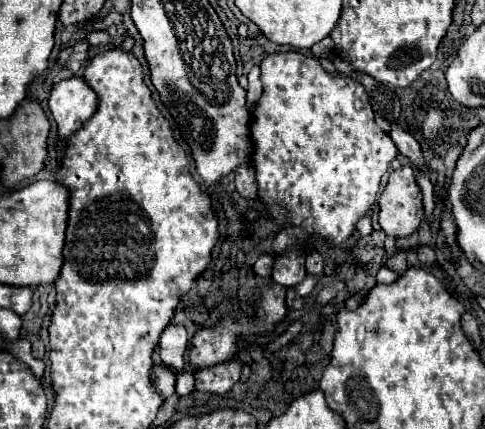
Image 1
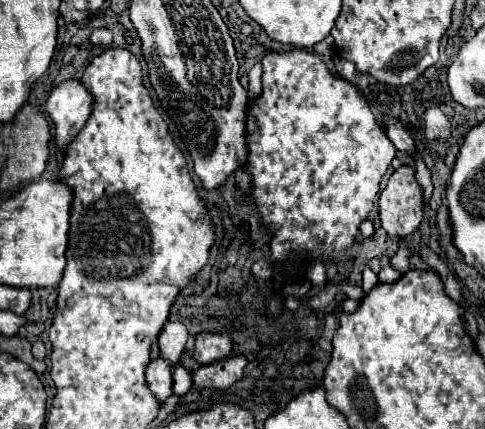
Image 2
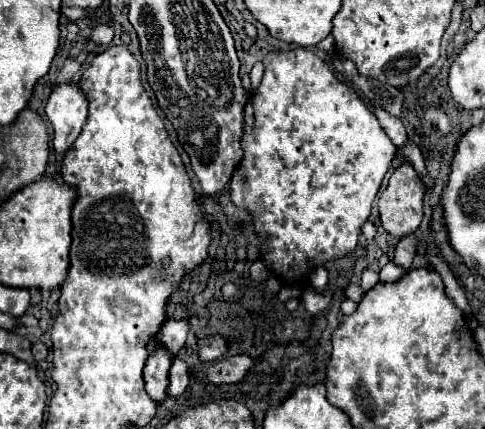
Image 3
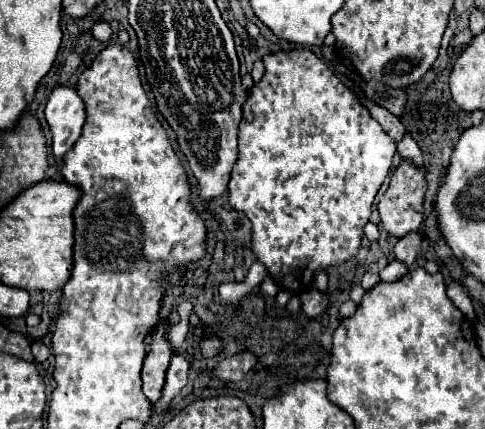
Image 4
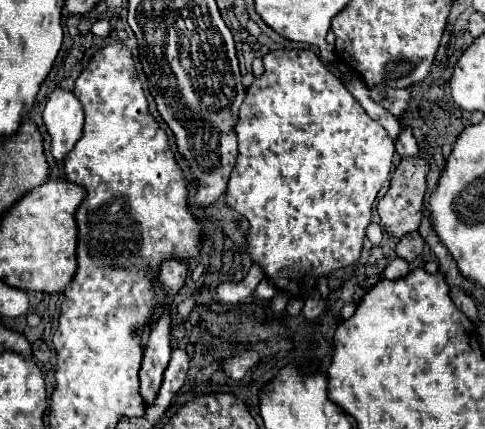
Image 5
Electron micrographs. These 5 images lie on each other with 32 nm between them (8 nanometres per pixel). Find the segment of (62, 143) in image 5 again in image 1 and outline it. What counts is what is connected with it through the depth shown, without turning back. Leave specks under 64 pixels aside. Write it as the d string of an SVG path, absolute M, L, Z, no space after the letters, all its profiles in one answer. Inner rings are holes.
M68 78L68 80L62 80L60 84L56 84L50 92L48 108L50 108L52 118L58 124L58 138L62 142L68 142L68 136L76 134L84 126L84 122L94 114L96 104L98 104L96 94L92 92L92 88L82 78Z

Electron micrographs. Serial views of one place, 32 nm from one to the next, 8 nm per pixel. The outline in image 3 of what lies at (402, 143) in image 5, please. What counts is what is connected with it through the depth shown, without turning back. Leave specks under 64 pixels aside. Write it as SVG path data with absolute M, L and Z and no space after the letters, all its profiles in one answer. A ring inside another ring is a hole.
M408 140L408 144L404 146L404 148L398 148L400 150L400 154L420 172L420 178L424 180L424 184L426 184L426 188L430 188L430 178L426 176L426 166L424 166L424 156L422 156L422 152L420 152L420 148L412 142L412 140Z

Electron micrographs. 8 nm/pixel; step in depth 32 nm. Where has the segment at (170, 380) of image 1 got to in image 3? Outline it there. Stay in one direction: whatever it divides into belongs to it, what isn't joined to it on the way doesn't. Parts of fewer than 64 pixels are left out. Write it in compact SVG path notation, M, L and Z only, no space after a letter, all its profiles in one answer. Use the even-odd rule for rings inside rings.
M156 336L156 352L148 356L146 366L144 366L144 384L146 392L154 402L162 402L166 396L166 386L168 386L168 368L172 364L168 350L160 342L160 336Z

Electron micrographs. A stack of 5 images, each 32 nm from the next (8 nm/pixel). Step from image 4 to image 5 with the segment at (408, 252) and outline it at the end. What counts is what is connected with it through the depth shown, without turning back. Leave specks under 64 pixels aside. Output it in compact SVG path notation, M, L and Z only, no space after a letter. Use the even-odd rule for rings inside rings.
M410 232L408 236L404 236L398 246L396 246L396 254L402 256L404 260L412 262L424 248L424 238L418 232Z

